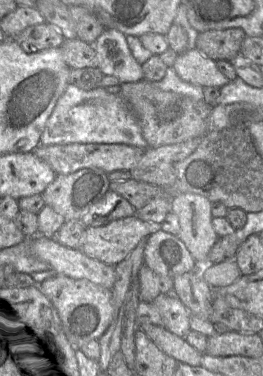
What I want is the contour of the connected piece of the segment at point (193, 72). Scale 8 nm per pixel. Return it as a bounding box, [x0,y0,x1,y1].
[172,49,231,87]

